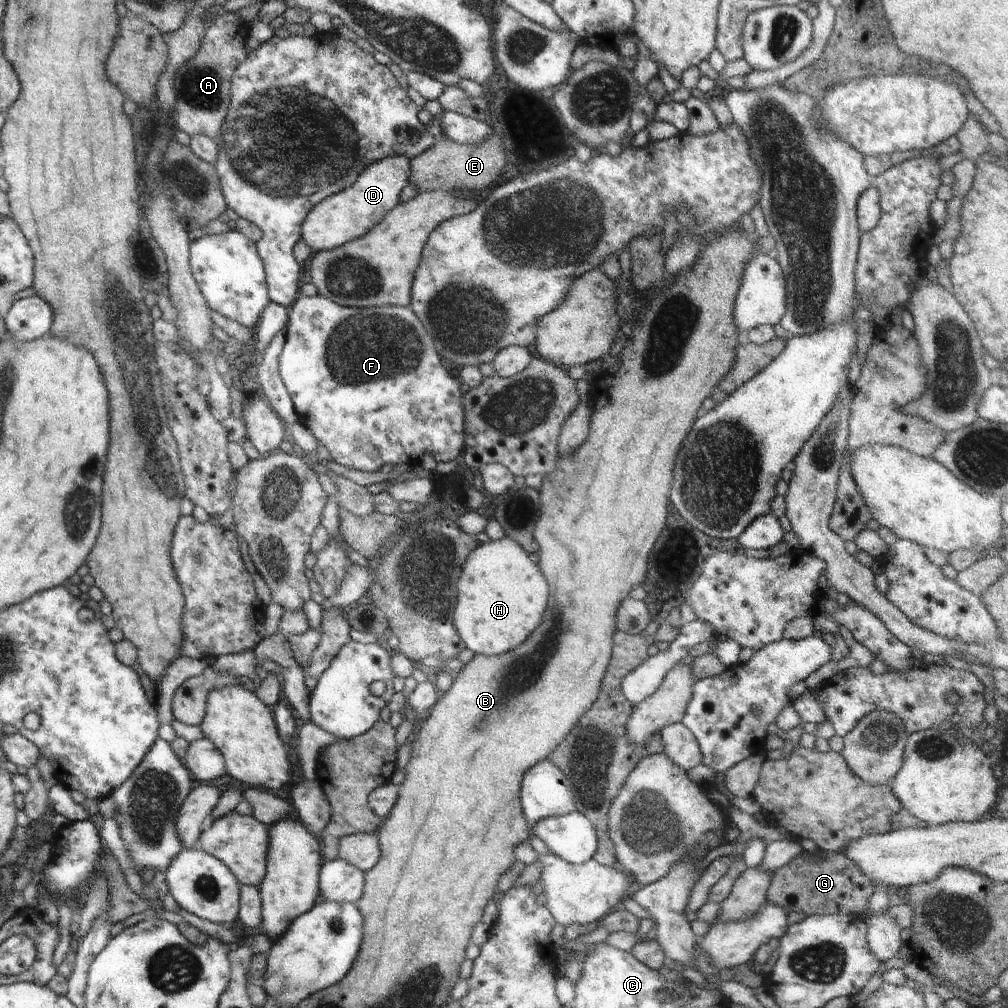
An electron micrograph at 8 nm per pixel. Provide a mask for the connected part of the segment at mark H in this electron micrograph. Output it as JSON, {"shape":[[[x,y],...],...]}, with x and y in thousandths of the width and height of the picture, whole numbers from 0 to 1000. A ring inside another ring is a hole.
{"shape":[[[501,533],[476,539],[464,552],[453,577],[453,596],[449,617],[461,643],[494,651],[516,639],[536,619],[544,581],[520,544]]]}

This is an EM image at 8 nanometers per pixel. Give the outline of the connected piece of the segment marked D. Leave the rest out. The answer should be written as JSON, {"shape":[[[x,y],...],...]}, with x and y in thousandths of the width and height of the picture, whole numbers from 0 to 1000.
{"shape":[[[387,154],[366,163],[346,186],[318,198],[306,210],[299,222],[299,236],[315,250],[361,234],[396,201],[397,190],[406,183],[407,174],[408,159],[402,154]]]}

